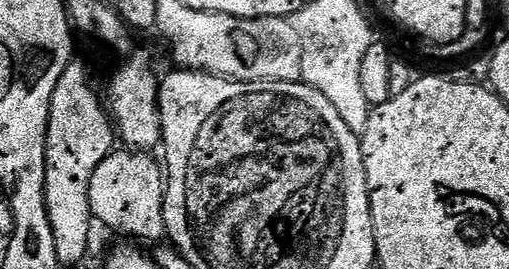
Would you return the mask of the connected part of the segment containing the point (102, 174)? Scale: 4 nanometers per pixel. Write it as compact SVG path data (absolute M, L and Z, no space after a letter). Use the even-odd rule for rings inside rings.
M115 150L97 166L90 180L88 198L92 217L115 232L143 240L166 237L162 214L164 181L160 167L148 153Z

